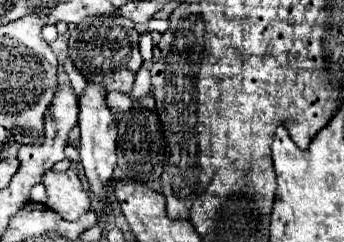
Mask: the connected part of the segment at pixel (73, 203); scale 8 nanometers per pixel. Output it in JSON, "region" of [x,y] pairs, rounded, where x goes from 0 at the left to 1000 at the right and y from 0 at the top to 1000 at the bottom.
{"region":[[[212,694],[189,711],[131,711],[125,760],[137,785],[137,860],[160,868],[189,909],[224,909],[265,860],[259,793],[241,777]]]}

